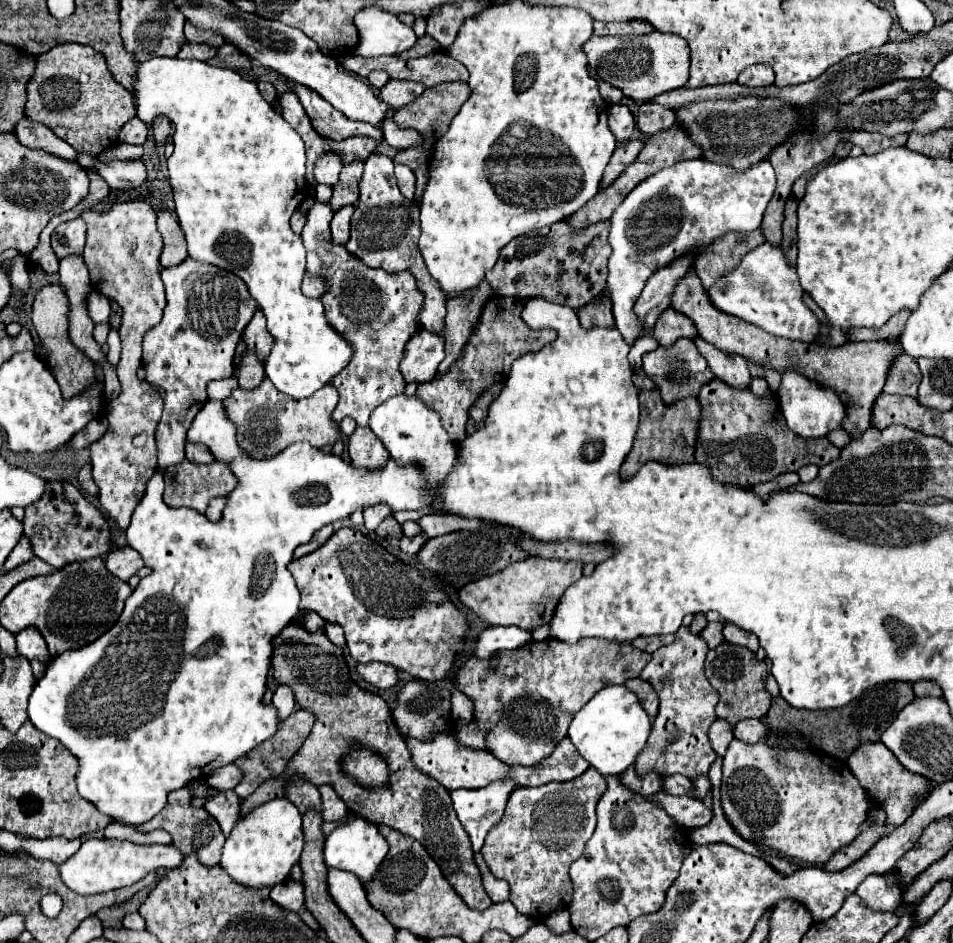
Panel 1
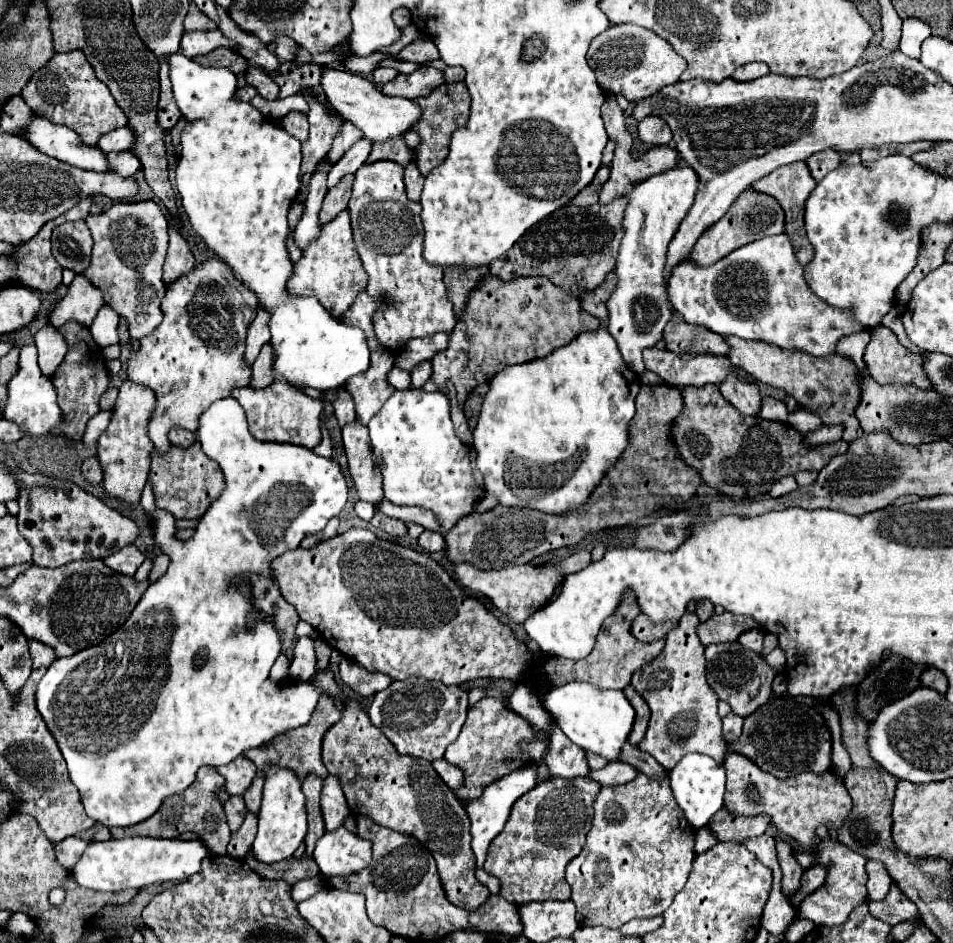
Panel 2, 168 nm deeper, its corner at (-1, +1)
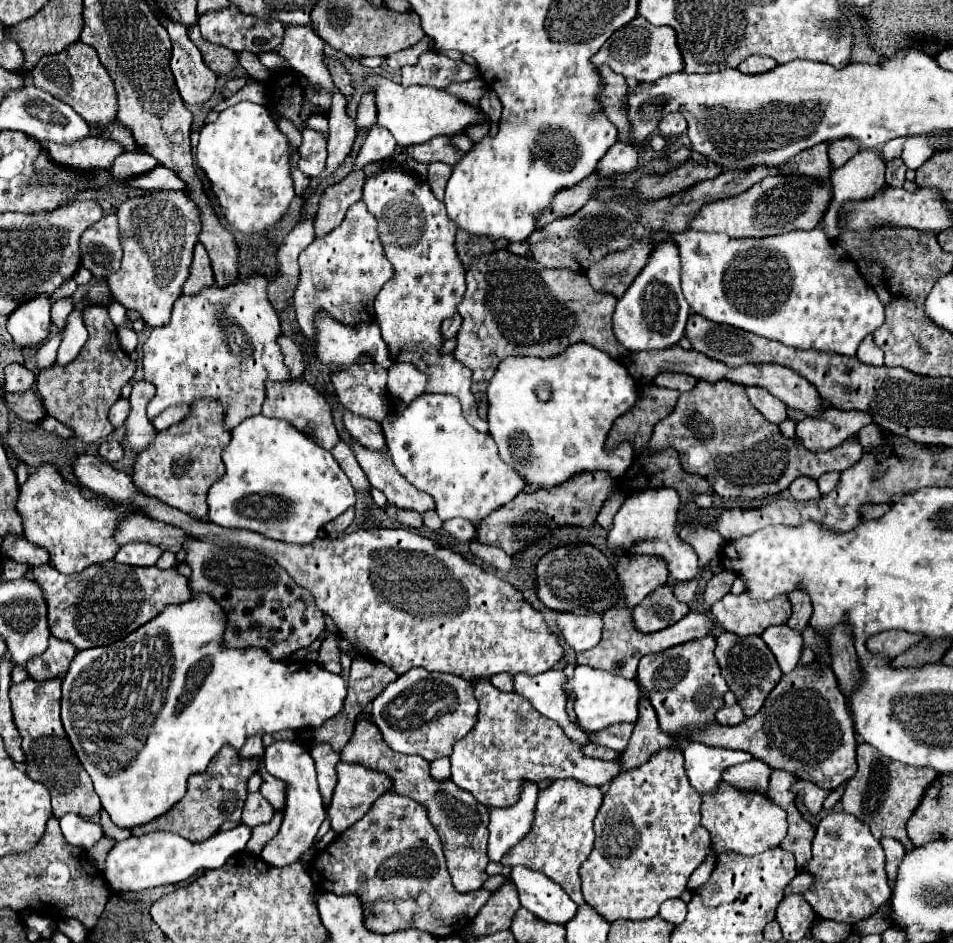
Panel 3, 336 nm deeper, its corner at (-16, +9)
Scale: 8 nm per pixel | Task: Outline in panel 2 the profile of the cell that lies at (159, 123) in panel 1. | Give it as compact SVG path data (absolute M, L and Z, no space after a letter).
M167 57L161 59L161 71L159 71L159 79L161 79L161 99L159 99L159 125L163 129L171 129L179 119L181 119L181 111L177 109L177 103L173 99L173 89L171 89L171 81L169 81L169 61Z

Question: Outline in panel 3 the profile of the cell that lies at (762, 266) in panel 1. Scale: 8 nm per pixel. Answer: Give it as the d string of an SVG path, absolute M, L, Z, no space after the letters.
M688 229L688 233L676 233L676 245L682 259L684 297L694 313L710 321L726 323L796 349L830 351L848 357L856 353L868 333L874 333L884 323L884 307L876 291L862 279L846 251L832 243L822 229L790 231L762 239L734 239L722 233Z

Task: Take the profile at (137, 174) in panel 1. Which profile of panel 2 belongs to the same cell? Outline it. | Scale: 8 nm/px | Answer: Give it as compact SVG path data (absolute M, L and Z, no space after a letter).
M33 115L31 123L23 129L21 137L41 153L47 153L49 157L55 157L73 167L97 173L111 171L105 155L99 149L87 147L73 129L65 125L53 125L53 121L47 121L47 117Z

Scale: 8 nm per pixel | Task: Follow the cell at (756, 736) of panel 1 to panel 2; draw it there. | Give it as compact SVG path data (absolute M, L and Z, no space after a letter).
M729 713L727 717L723 717L723 737L727 743L737 741L741 735L741 727L743 727L743 717L737 717L735 713Z

